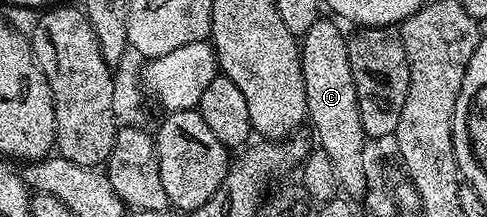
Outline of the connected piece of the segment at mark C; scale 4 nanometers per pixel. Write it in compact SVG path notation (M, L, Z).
M319 16L312 27L300 38L300 52L302 54L302 70L304 71L304 95L306 96L306 115L309 124L314 124L314 133L318 136L317 148L332 159L336 167L338 184L341 192L351 199L362 199L366 195L366 176L363 168L363 152L368 140L364 131L364 123L360 123L360 103L356 99L356 83L352 79L352 67L348 63L346 43L347 34L338 30L339 22L329 16Z

